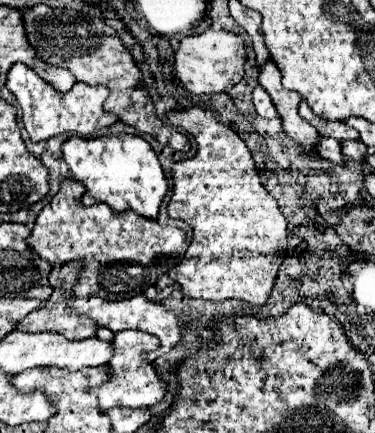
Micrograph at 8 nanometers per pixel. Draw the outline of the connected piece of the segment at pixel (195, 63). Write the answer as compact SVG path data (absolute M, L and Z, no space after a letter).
M206 30L202 34L184 36L174 52L174 70L184 88L192 94L224 92L232 88L244 76L244 40L238 34L226 30Z

